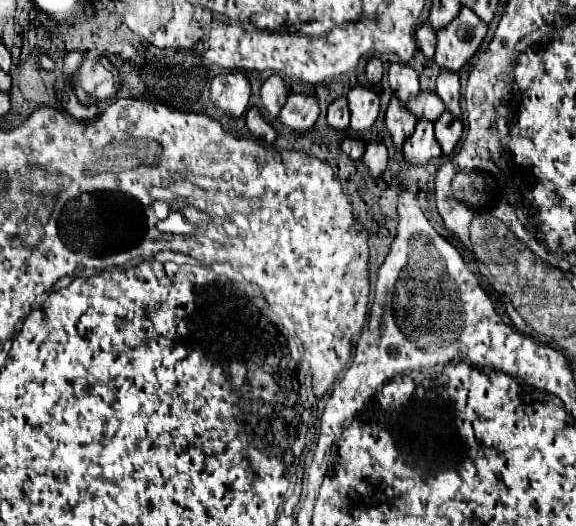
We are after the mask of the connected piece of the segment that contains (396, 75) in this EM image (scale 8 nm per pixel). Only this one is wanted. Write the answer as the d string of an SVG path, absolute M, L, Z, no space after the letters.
M392 63L388 69L388 81L392 87L392 93L402 99L404 103L416 95L420 91L420 83L418 83L418 73L404 65L404 63Z

